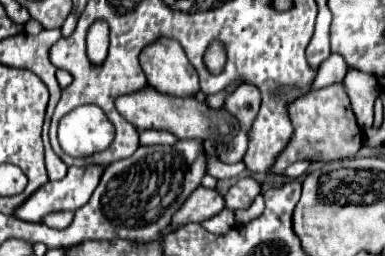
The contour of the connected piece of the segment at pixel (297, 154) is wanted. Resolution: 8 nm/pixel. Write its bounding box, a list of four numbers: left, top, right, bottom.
[271,82,363,174]

